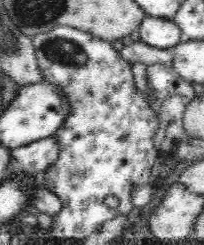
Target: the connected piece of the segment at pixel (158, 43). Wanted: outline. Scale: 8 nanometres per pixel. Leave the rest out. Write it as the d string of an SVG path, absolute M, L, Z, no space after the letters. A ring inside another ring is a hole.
M146 16L138 28L140 40L153 48L169 48L182 42L181 29L174 20Z

